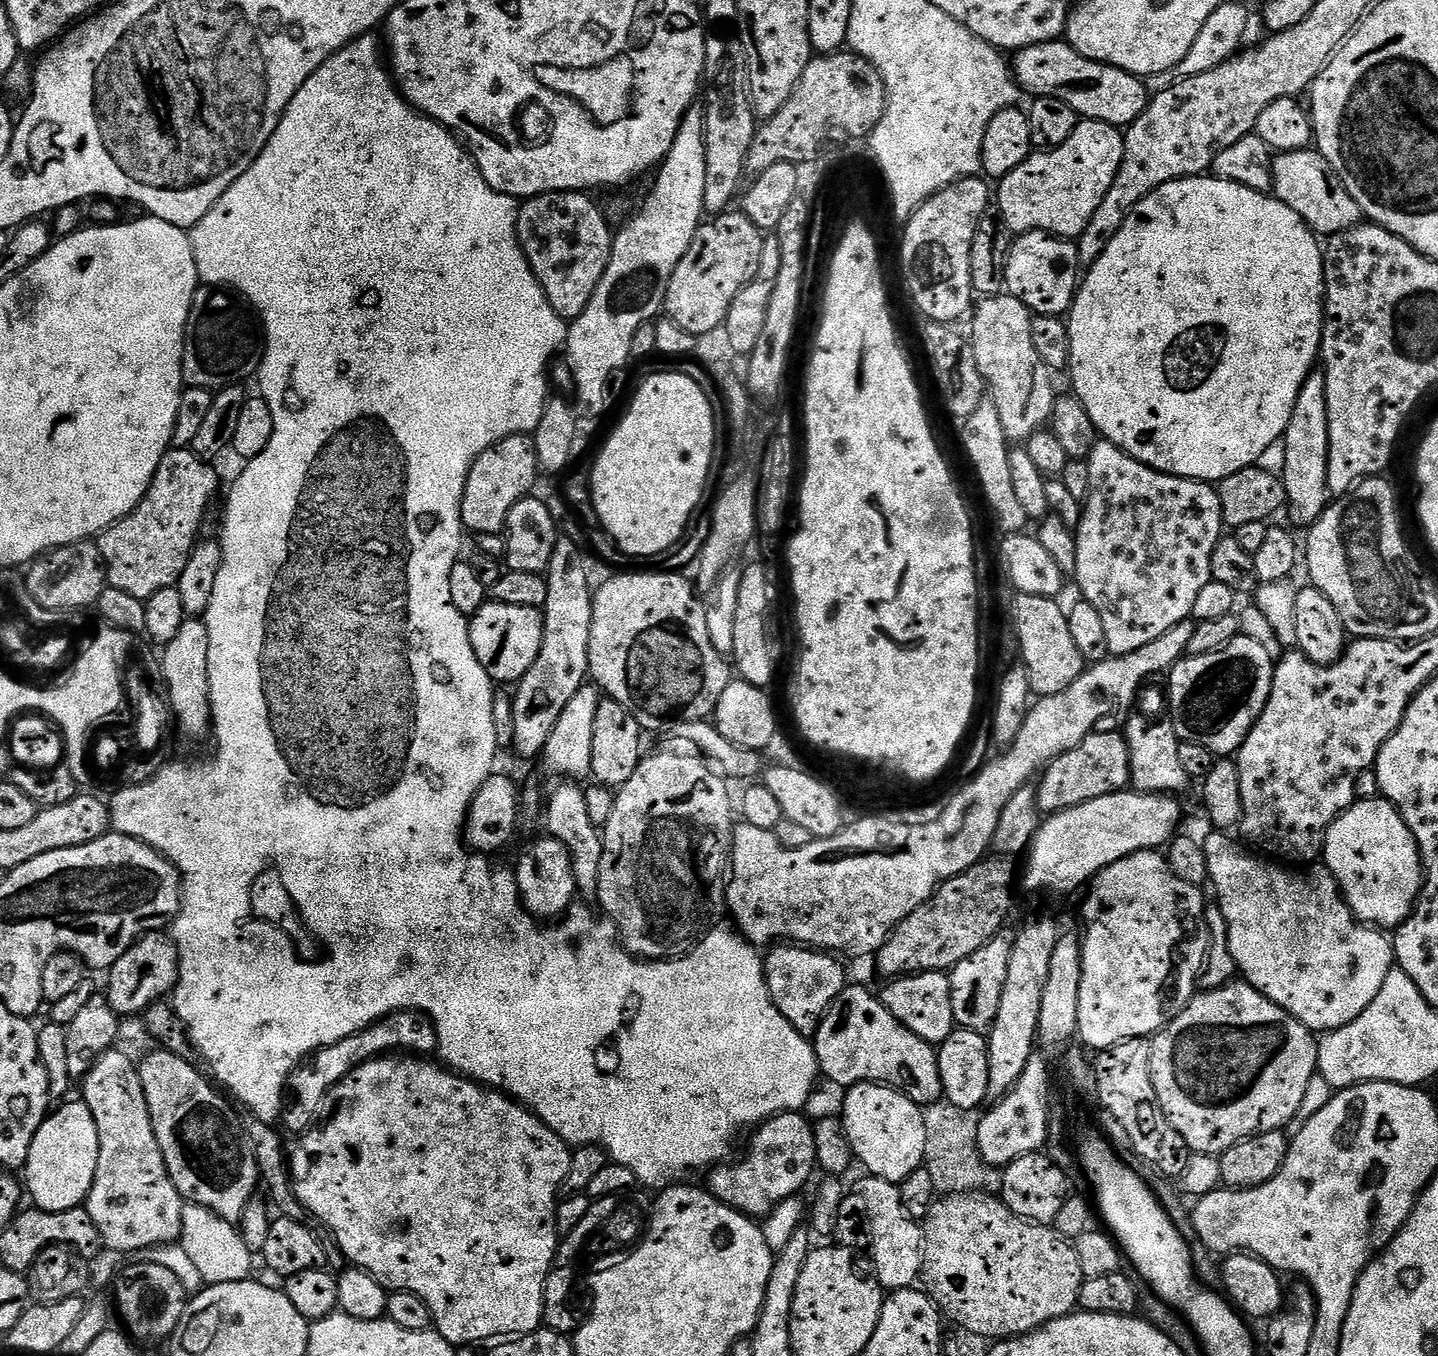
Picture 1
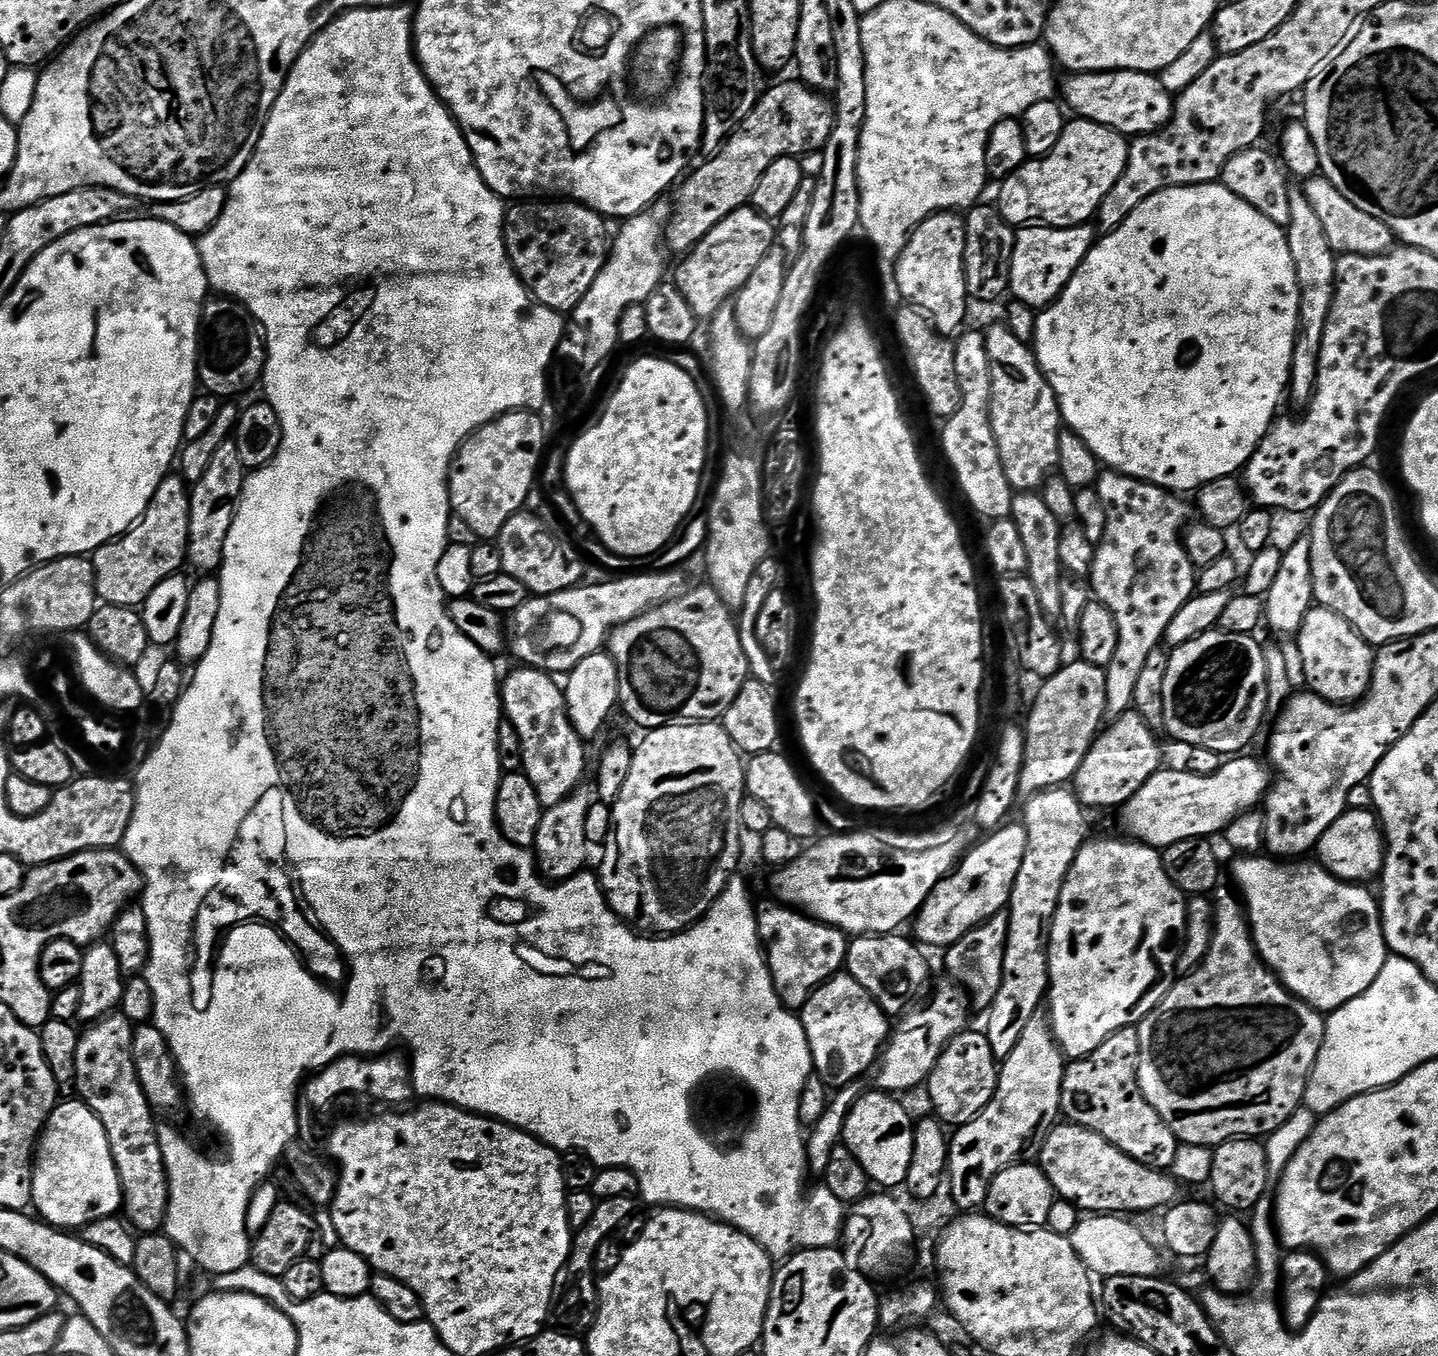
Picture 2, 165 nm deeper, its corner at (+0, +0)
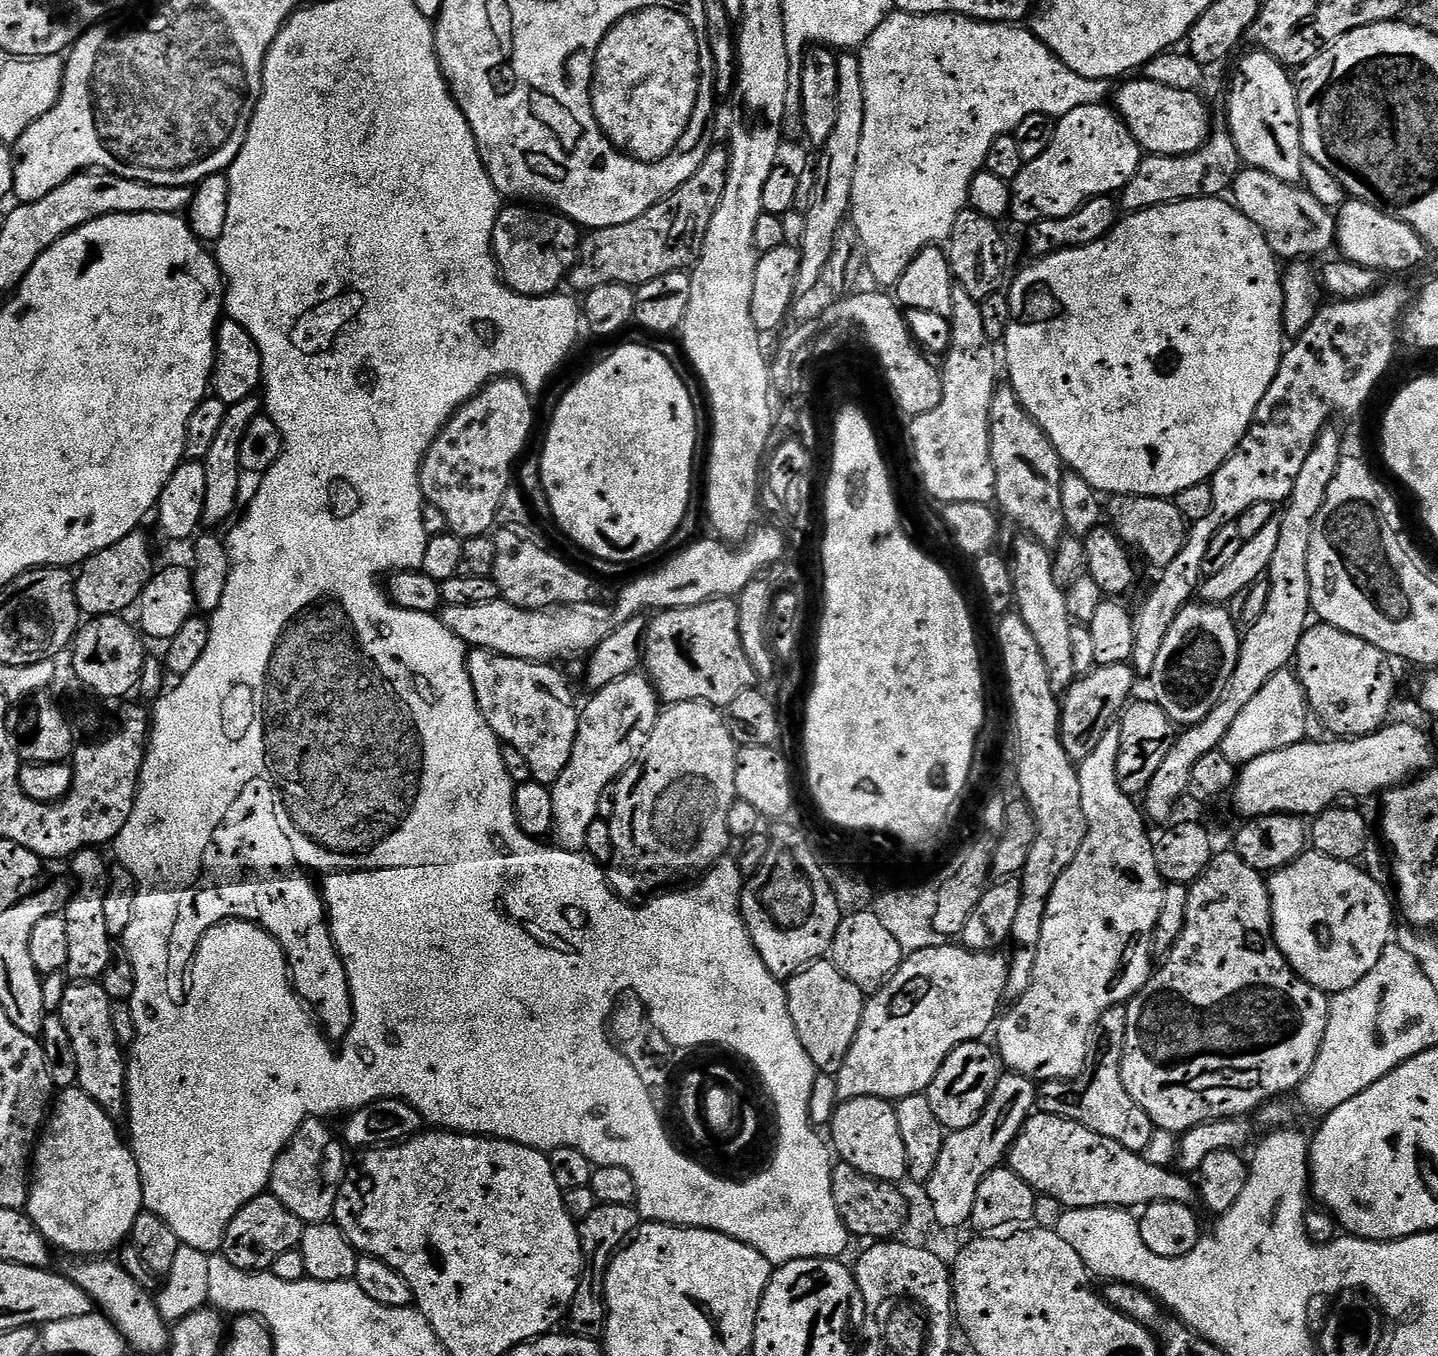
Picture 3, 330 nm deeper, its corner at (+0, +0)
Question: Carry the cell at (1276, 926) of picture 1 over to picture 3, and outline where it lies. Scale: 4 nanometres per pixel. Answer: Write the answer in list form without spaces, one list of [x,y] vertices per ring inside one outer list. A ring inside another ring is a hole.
[[[1306,850],[1294,862],[1290,862],[1285,868],[1280,868],[1276,872],[1271,873],[1267,877],[1268,893],[1272,899],[1272,937],[1276,939],[1276,944],[1282,950],[1282,954],[1288,959],[1288,964],[1296,971],[1302,979],[1310,982],[1310,986],[1314,986],[1318,990],[1322,990],[1326,994],[1335,994],[1346,991],[1350,987],[1361,982],[1370,970],[1378,963],[1378,958],[1382,957],[1382,952],[1393,939],[1394,927],[1392,928],[1392,908],[1394,912],[1394,900],[1384,889],[1385,885],[1381,881],[1375,880],[1373,876],[1368,875],[1363,867],[1357,866],[1355,863],[1347,860],[1335,860],[1329,856],[1323,856],[1315,850]]]

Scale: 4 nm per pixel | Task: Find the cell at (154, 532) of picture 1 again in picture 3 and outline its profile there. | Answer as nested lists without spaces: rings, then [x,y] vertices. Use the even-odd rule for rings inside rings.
[[[137,530],[126,538],[114,542],[101,552],[95,552],[89,560],[79,565],[76,576],[76,601],[85,617],[114,616],[127,613],[127,608],[137,603],[144,587],[150,583],[154,575],[152,568],[152,548]]]

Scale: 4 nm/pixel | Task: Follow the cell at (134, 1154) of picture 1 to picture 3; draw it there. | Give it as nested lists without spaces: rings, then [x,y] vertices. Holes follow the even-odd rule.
[[[82,980],[69,983],[66,994],[62,994],[62,1006],[58,1013],[62,1026],[66,1026],[66,1034],[70,1034],[70,1046],[74,1046],[74,1054],[78,1062],[76,1083],[87,1096],[94,1098],[98,1106],[113,1118],[120,1118],[128,1110],[128,1065],[126,1052],[120,1043],[118,1034],[114,1034],[114,1018],[112,1017],[113,1001],[106,994],[103,983],[94,980]]]

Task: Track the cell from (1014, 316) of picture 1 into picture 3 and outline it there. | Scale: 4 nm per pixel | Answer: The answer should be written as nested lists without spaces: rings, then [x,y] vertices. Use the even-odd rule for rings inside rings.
[[[1011,386],[997,387],[990,406],[990,454],[994,462],[996,475],[996,499],[999,511],[1009,516],[1016,524],[1021,524],[1023,531],[1035,537],[1040,544],[1055,549],[1062,537],[1066,535],[1064,515],[1062,514],[1062,478],[1065,469],[1058,450],[1050,442],[1048,435],[1038,426],[1031,414],[1022,406]]]

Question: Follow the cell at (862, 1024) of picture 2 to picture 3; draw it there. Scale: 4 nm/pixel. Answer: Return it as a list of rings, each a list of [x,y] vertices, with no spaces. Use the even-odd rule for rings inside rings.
[[[828,958],[817,960],[810,967],[803,968],[798,975],[787,981],[786,991],[794,1030],[806,1054],[810,1054],[810,1062],[814,1062],[817,1073],[835,1074],[842,1066],[858,1034],[858,1026],[862,1022],[866,1003],[866,993],[858,990],[854,982],[846,979]]]

